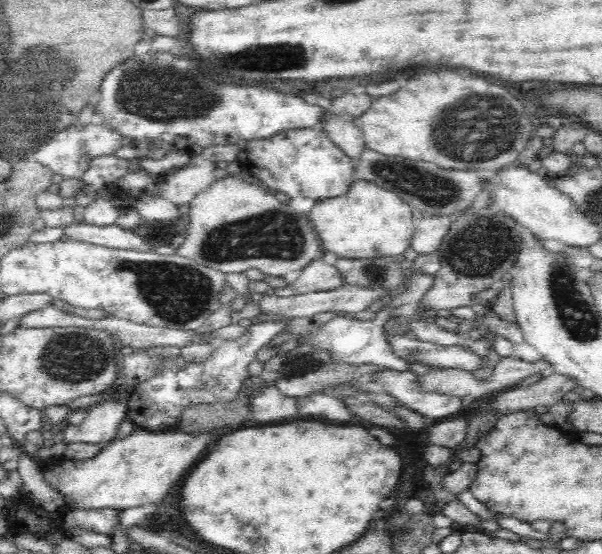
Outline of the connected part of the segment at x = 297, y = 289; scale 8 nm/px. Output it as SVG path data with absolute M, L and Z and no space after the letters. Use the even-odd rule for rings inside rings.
M321 258L309 262L292 282L286 287L272 290L272 294L286 297L308 292L327 292L339 288L343 283L343 277L337 267L325 263Z

